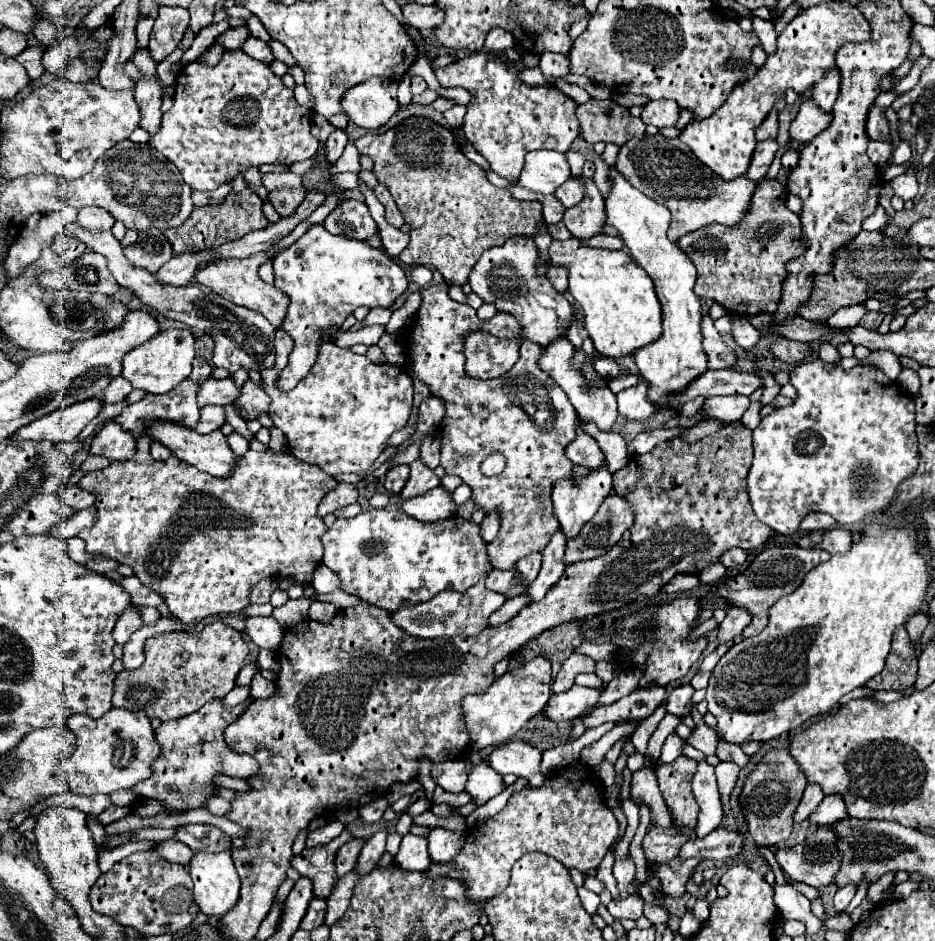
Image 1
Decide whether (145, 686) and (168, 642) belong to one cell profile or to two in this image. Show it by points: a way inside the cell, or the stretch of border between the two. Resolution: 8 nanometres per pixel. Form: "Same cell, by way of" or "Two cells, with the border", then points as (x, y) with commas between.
Same cell, by way of (157, 664)

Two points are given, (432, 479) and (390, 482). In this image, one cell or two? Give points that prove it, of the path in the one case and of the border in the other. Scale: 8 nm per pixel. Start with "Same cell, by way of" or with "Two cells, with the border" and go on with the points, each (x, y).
Two cells, with the border (399, 497), (401, 491), (403, 490), (403, 487), (405, 487), (405, 485), (407, 484), (410, 475), (409, 465)

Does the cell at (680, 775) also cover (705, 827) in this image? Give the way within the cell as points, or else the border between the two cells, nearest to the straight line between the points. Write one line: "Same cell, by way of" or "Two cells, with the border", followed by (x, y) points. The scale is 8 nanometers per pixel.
Two cells, with the border (694, 829), (698, 821), (700, 809), (698, 803), (694, 800), (691, 781), (693, 775), (695, 775), (696, 773), (698, 762)

